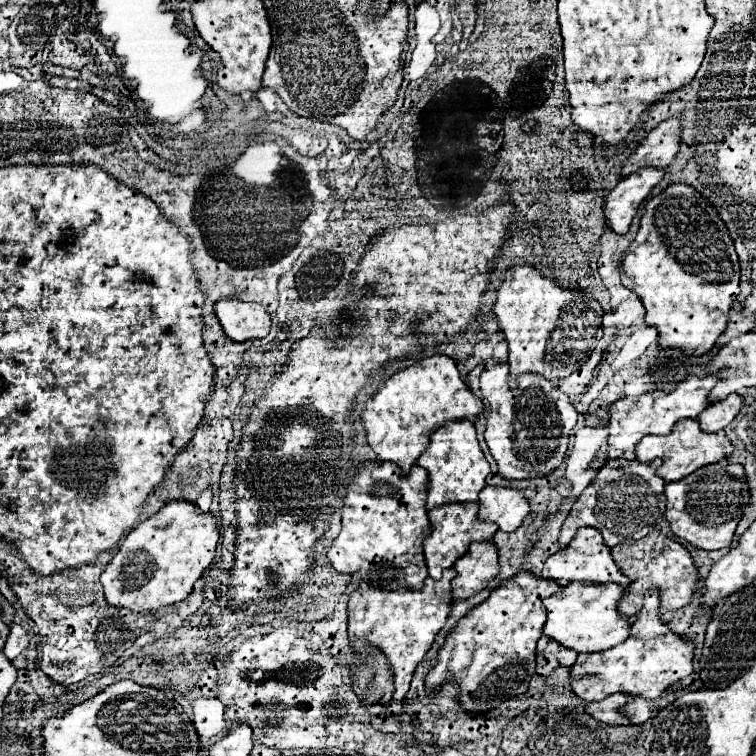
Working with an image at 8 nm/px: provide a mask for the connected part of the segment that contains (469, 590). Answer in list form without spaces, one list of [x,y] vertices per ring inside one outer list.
[[[492,539],[486,543],[472,543],[472,547],[462,555],[454,569],[458,577],[452,581],[454,599],[466,599],[482,591],[500,571],[498,565],[498,547]]]

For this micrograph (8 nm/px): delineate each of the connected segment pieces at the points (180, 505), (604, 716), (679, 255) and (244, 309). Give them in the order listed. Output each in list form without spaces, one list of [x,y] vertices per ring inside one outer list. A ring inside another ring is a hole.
[[[170,501],[160,511],[156,511],[150,519],[136,525],[126,539],[122,541],[118,553],[110,559],[104,573],[100,575],[100,583],[104,585],[106,601],[114,607],[126,607],[130,611],[154,611],[166,605],[174,605],[186,599],[192,593],[194,583],[200,579],[202,571],[212,563],[214,551],[218,545],[218,523],[212,513],[202,513],[198,505],[190,501]]]
[[[610,695],[604,701],[596,701],[596,703],[586,703],[584,711],[588,711],[592,717],[596,717],[596,721],[606,723],[606,725],[628,725],[630,721],[618,713],[618,709],[622,705],[626,705],[630,701],[628,695]]]
[[[672,183],[670,187],[666,187],[664,191],[660,191],[660,195],[650,197],[650,199],[646,201],[646,205],[644,205],[644,215],[642,215],[642,219],[640,219],[640,231],[638,231],[636,239],[630,243],[628,251],[624,251],[626,255],[624,255],[624,259],[622,259],[622,285],[628,287],[630,291],[634,291],[634,293],[642,299],[642,303],[644,303],[644,307],[646,307],[646,323],[652,325],[652,327],[656,327],[656,329],[660,331],[660,341],[662,341],[664,347],[680,347],[680,349],[684,349],[684,351],[690,353],[690,355],[694,355],[694,353],[696,353],[696,355],[704,355],[704,353],[708,353],[708,351],[714,347],[716,339],[720,337],[720,333],[722,333],[722,331],[726,329],[726,325],[728,325],[730,305],[732,305],[732,301],[736,299],[736,295],[740,293],[740,289],[738,289],[740,267],[738,267],[738,255],[736,255],[734,245],[732,245],[732,239],[730,239],[730,235],[728,235],[728,227],[726,227],[726,231],[724,231],[722,225],[724,225],[724,223],[722,223],[720,213],[716,211],[716,207],[714,207],[712,203],[708,203],[708,199],[704,199],[704,195],[702,195],[700,191],[694,191],[688,183]],[[726,241],[730,241],[730,247],[722,245],[722,243],[726,243]]]
[[[220,299],[216,301],[214,309],[224,333],[234,341],[266,337],[270,331],[270,315],[258,303],[244,303],[240,299]]]

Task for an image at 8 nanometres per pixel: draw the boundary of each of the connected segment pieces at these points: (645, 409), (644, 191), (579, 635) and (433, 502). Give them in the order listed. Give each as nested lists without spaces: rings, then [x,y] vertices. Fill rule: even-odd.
[[[690,375],[686,381],[676,383],[676,389],[672,393],[644,393],[638,397],[624,397],[610,405],[608,409],[608,459],[634,459],[634,447],[636,443],[646,435],[668,435],[680,419],[696,419],[698,413],[702,413],[710,403],[706,399],[708,391],[718,381],[716,375],[708,375],[698,379],[696,375]]]
[[[640,169],[632,173],[626,179],[620,179],[620,183],[610,191],[610,195],[604,201],[604,219],[606,225],[618,233],[624,235],[630,229],[630,223],[638,211],[638,207],[648,199],[654,185],[660,183],[664,171],[662,169]]]
[[[568,583],[556,595],[544,599],[548,611],[548,621],[544,625],[544,635],[570,647],[578,653],[582,651],[606,651],[628,637],[630,619],[620,615],[616,605],[624,595],[624,587],[616,583]]]
[[[448,421],[430,435],[428,449],[416,461],[428,471],[428,501],[426,509],[434,509],[444,503],[456,501],[478,501],[478,493],[486,487],[490,465],[476,439],[476,429],[470,421]]]

